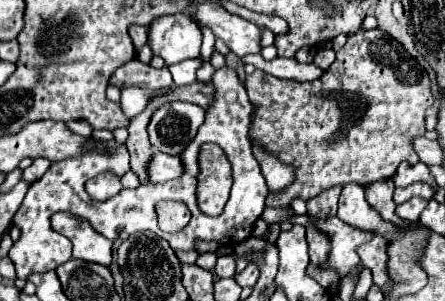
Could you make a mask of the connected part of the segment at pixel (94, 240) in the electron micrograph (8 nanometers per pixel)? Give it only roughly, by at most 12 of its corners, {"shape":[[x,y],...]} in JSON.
{"shape":[[54,213],[52,229],[72,241],[76,259],[106,267],[112,241],[72,213]]}

